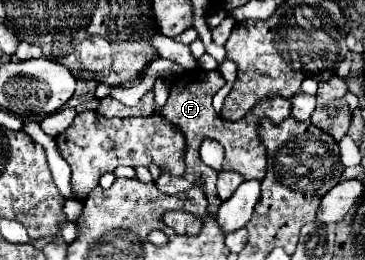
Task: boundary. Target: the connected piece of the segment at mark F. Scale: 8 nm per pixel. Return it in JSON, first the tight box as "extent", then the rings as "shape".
{"extent":[156,71,266,217],"shape":[[[192,71],[192,73],[198,73],[196,77],[190,77],[190,79],[184,79],[184,81],[178,81],[172,89],[170,89],[170,97],[168,97],[168,103],[164,105],[162,109],[162,117],[166,121],[170,121],[182,135],[184,135],[184,163],[186,163],[186,171],[176,177],[172,173],[162,173],[160,179],[156,179],[156,187],[162,191],[162,193],[180,193],[184,191],[186,187],[192,187],[192,183],[196,179],[202,179],[204,181],[204,189],[206,189],[206,199],[208,199],[208,215],[214,217],[216,215],[216,209],[218,205],[221,205],[222,201],[218,197],[216,190],[216,180],[218,173],[204,165],[200,161],[200,145],[204,139],[214,139],[218,141],[226,155],[224,155],[224,163],[222,163],[222,169],[224,171],[238,171],[240,175],[244,175],[246,179],[262,179],[264,173],[266,173],[266,153],[264,153],[264,145],[260,145],[260,139],[258,139],[258,117],[246,117],[242,121],[236,121],[236,123],[230,123],[230,121],[224,121],[222,117],[218,117],[218,113],[214,111],[212,107],[212,97],[218,93],[218,89],[224,87],[224,77],[218,73],[218,71]]]}

